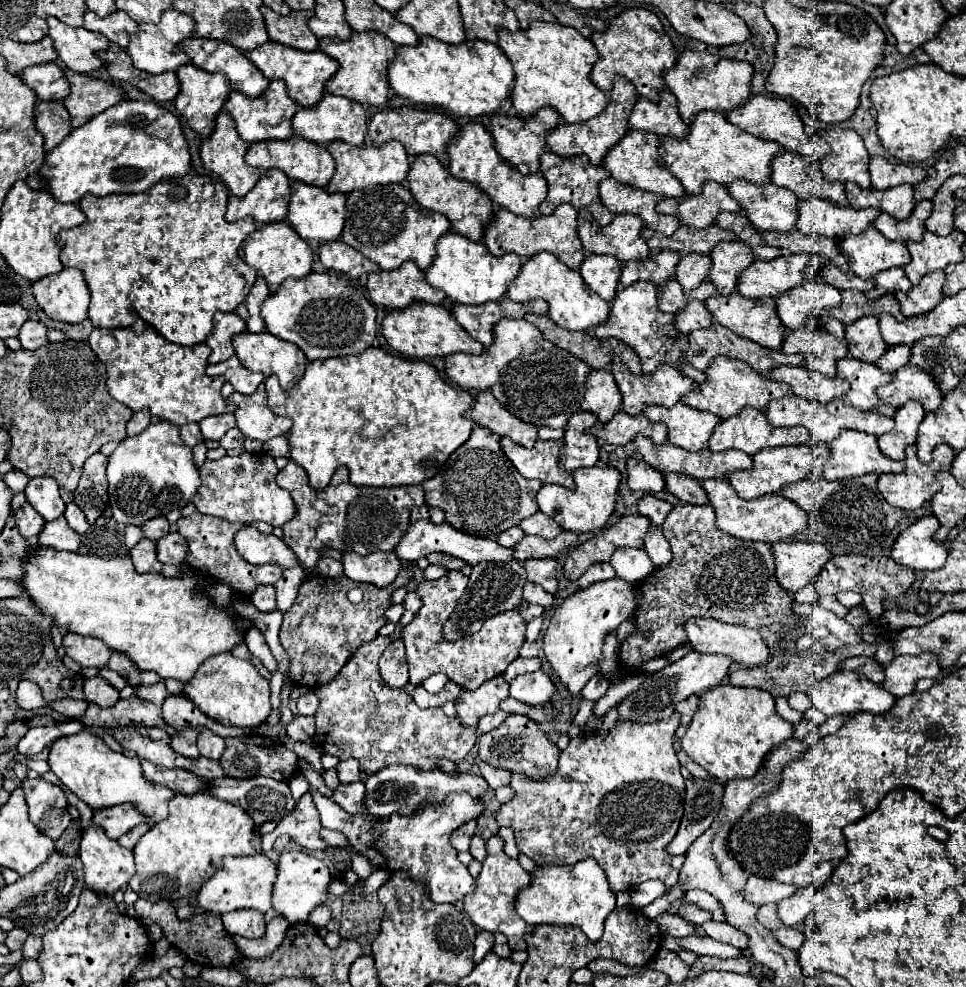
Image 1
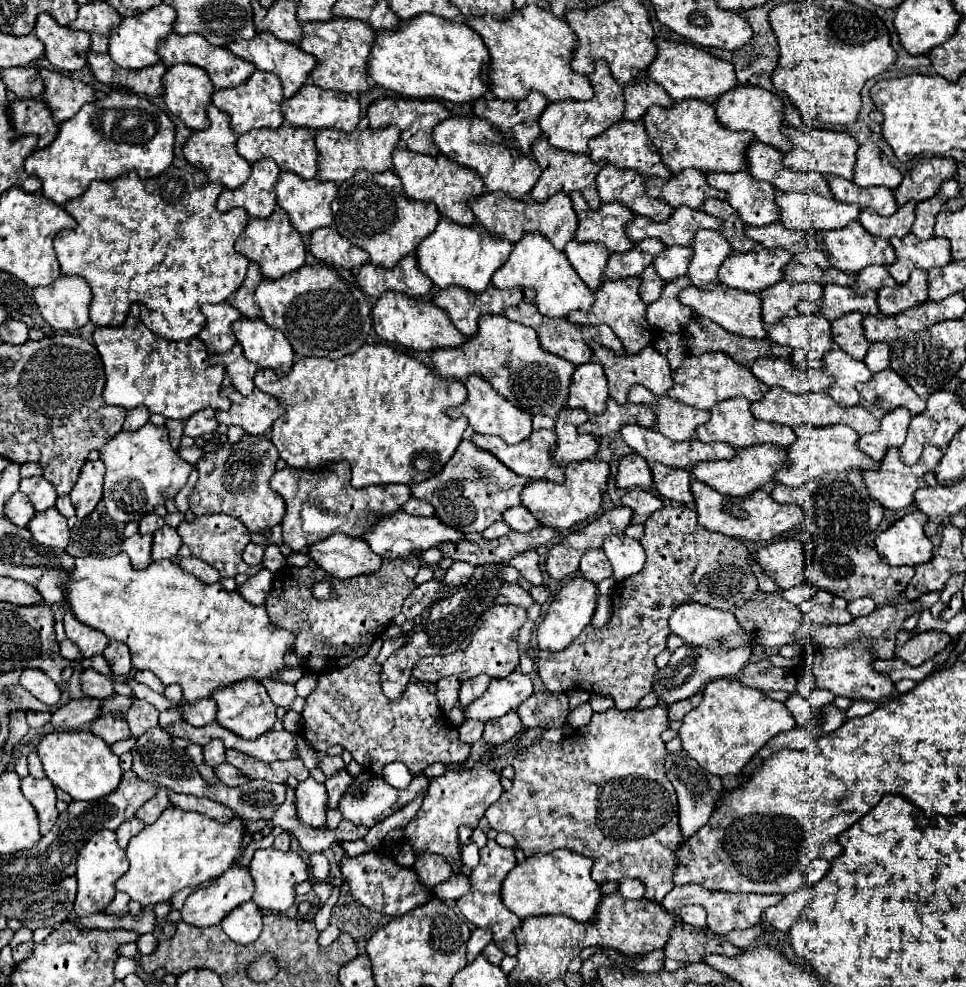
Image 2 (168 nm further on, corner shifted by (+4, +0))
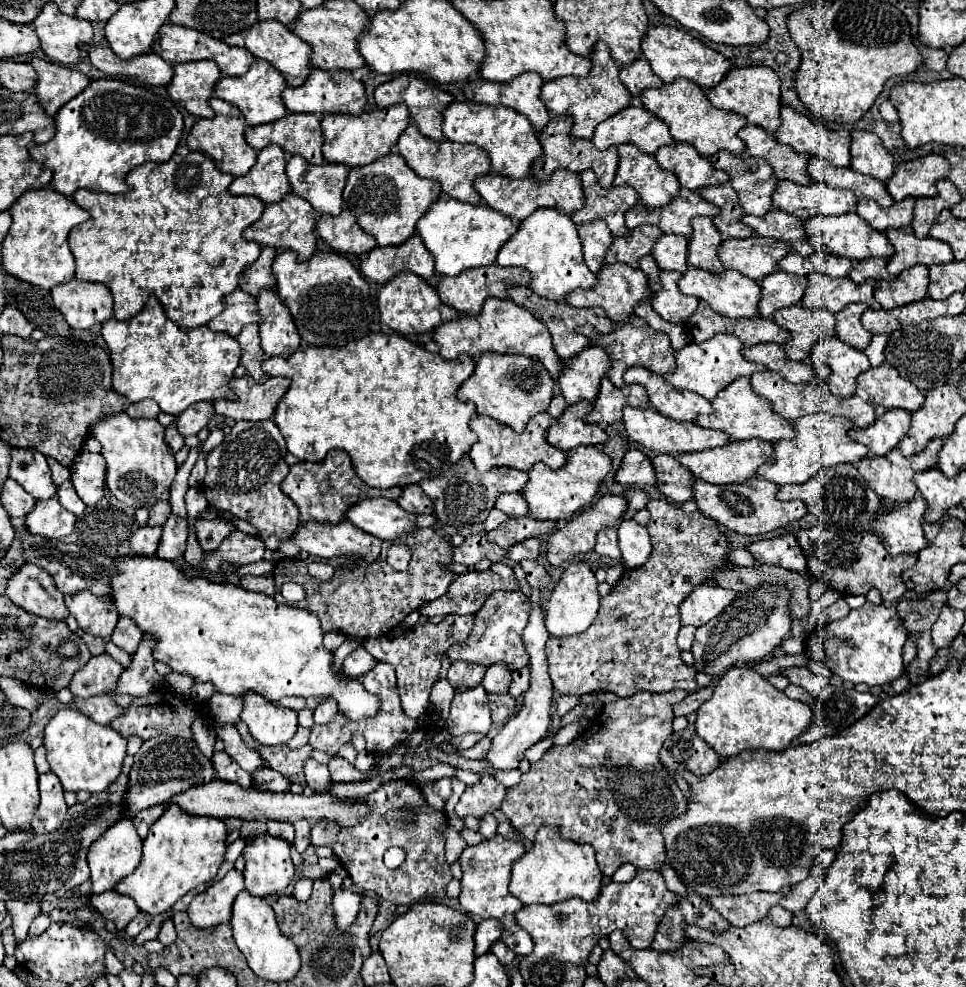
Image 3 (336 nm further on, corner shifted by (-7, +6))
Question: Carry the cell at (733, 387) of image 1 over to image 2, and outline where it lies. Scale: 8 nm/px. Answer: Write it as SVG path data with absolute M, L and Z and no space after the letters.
M714 351L702 353L698 357L686 357L682 367L676 369L672 377L674 377L674 385L668 391L668 397L684 405L698 407L702 411L710 411L714 405L726 399L734 399L734 397L744 397L754 403L754 401L760 401L764 393L768 393L768 385L758 381L748 367L736 363L732 357L724 353L714 353Z

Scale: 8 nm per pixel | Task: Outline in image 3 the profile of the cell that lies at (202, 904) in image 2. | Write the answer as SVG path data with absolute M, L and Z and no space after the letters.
M231 869L223 879L199 893L187 907L187 915L195 927L211 929L231 919L231 907L239 891L243 891L243 873Z

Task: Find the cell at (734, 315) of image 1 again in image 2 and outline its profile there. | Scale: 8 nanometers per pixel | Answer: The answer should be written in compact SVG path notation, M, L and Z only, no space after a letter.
M718 285L712 291L704 291L698 287L688 287L680 293L680 301L688 307L692 307L698 315L712 319L714 323L718 323L722 329L732 331L740 337L748 337L748 339L766 339L766 327L762 321L762 301L756 293L746 293L746 291L738 291L738 289L728 289L724 285Z

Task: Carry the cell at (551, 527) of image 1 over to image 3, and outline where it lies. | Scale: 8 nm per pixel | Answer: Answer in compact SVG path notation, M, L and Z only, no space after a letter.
M507 493L507 495L499 495L499 499L495 501L495 507L505 511L509 517L523 517L529 515L527 511L527 503L519 493Z

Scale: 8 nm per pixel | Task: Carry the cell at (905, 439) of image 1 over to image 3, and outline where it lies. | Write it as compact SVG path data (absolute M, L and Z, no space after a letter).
M889 409L885 411L885 415L877 417L871 427L855 433L853 439L863 443L871 455L883 457L887 455L887 451L897 447L899 439L903 439L903 435L907 433L909 421L911 421L911 413L903 409Z

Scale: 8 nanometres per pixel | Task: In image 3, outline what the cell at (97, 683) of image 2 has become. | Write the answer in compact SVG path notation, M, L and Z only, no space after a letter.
M107 653L91 657L89 663L73 675L69 683L69 691L75 697L93 697L93 695L111 693L115 691L115 683L123 673L123 669L125 667L119 665Z

